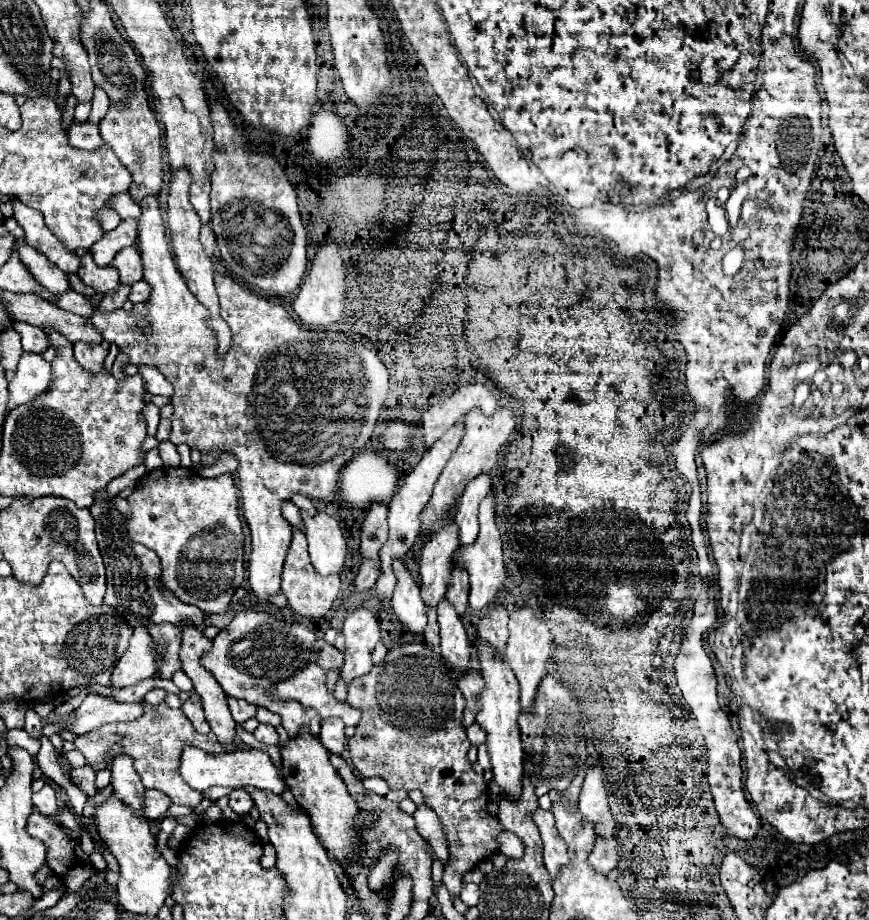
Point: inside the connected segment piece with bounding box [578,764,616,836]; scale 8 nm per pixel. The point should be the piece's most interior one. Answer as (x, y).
(593, 804)

